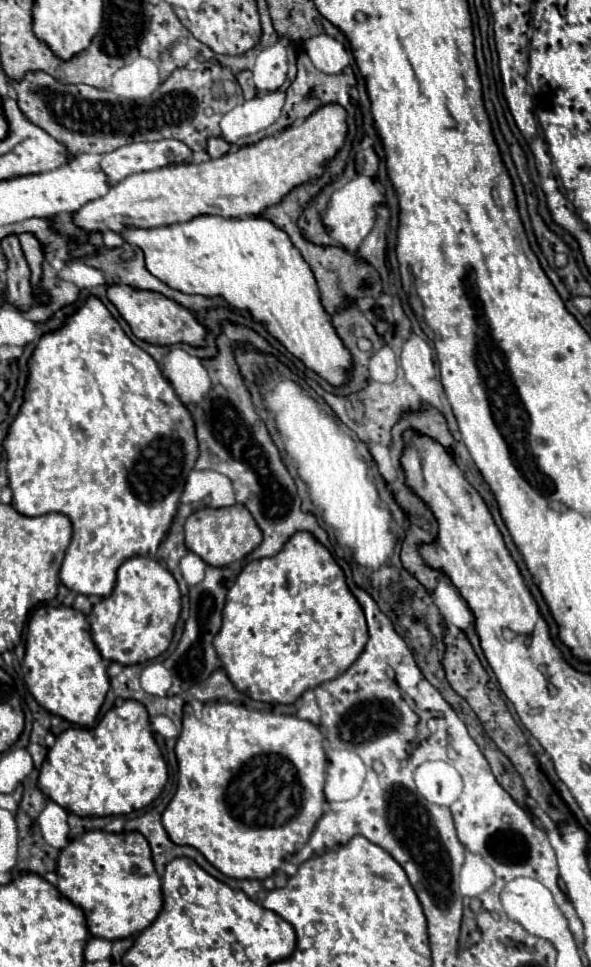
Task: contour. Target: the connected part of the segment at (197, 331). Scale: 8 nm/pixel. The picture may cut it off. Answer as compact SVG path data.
M110 285L108 287L108 299L116 305L120 315L126 319L126 323L132 327L132 333L148 343L154 345L174 345L174 343L188 343L194 347L204 345L206 329L198 321L198 315L190 309L166 299L160 293L152 291L138 291L128 285Z

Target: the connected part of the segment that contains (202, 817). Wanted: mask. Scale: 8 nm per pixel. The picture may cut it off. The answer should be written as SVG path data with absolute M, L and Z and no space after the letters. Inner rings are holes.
M211 701L202 707L200 715L194 713L194 709L190 705L184 707L184 727L182 733L178 735L176 741L176 759L178 759L178 789L176 795L172 797L172 801L168 803L166 811L162 813L162 825L168 833L168 837L176 843L176 845L190 845L196 847L220 873L224 873L226 877L234 877L234 879L266 879L270 877L284 861L286 855L294 853L294 847L304 845L316 825L316 821L320 819L320 813L324 813L324 765L328 765L324 747L322 747L322 731L312 725L310 721L298 719L294 712L283 713L284 705L277 705L273 710L250 709L244 705L232 705L230 702Z

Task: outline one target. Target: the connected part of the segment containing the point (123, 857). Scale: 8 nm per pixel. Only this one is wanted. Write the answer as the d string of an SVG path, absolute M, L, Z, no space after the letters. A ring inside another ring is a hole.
M86 831L58 855L58 891L84 911L92 937L116 941L144 931L160 913L162 887L148 841L138 831Z

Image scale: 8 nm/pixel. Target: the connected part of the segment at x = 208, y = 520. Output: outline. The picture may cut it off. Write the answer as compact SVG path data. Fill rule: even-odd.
M240 503L220 507L220 509L198 509L192 513L184 523L186 533L186 547L188 551L202 557L212 567L226 567L234 561L240 561L244 555L248 555L256 545L262 541L260 527L256 525L254 517L248 513L248 509Z

